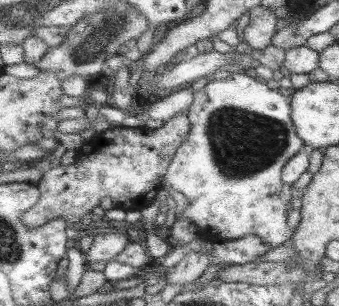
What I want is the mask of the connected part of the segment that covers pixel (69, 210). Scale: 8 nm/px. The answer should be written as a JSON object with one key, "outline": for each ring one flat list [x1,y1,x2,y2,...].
{"outline":[[178,112,176,117,165,122,158,129,147,129,146,127,126,128,124,126,110,128,108,131,96,134,90,139,76,155,76,160,72,164,60,165,43,173,38,181,40,188,39,202,22,215,22,222,27,229,36,229,46,225,56,218,64,218,68,223,80,222,82,215,90,213,104,197,110,197,114,205,128,209,138,209,142,211,159,194,163,185,163,177,168,173,168,168,172,165,176,153,187,141,192,129,189,112]]}

